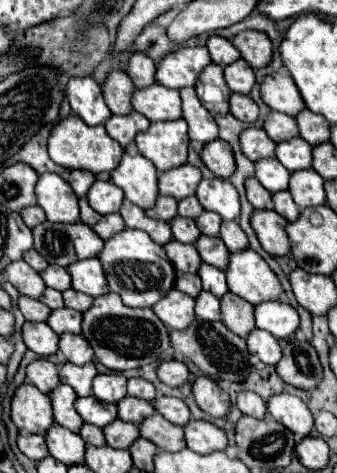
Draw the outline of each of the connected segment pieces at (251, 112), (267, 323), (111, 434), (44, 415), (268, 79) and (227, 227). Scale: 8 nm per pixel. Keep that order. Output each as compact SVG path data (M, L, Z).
M230 94L230 114L234 114L234 118L238 118L242 122L252 124L258 118L258 106L254 104L254 100L250 96Z
M268 300L264 304L256 304L254 318L256 328L270 332L278 340L290 338L300 324L298 312L288 302L282 300Z
M114 420L112 424L108 424L104 430L104 438L106 444L110 448L130 448L130 444L140 438L138 426L130 424L130 422L122 422L122 420Z
M24 380L24 384L14 390L14 396L10 400L10 418L18 430L44 434L54 424L50 398L34 388L34 384Z
M278 70L264 76L260 84L260 96L272 110L288 116L294 116L304 110L300 92L294 80L290 80L290 74L286 70Z
M234 220L232 222L222 222L220 238L224 240L224 244L230 252L240 252L240 250L248 248L248 238L242 232L242 228L238 226L238 222L234 222Z

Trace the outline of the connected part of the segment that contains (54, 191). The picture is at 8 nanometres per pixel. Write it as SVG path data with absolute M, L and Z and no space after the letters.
M40 174L36 184L36 200L50 222L72 224L80 218L78 198L70 184L58 174Z

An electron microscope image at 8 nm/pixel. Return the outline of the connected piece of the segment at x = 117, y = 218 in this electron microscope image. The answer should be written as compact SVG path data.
M116 212L116 214L106 214L106 216L102 216L102 218L98 220L98 224L94 224L92 230L94 230L102 240L108 240L110 236L122 232L124 228L126 228L126 226L124 226L124 222L122 222L122 216Z

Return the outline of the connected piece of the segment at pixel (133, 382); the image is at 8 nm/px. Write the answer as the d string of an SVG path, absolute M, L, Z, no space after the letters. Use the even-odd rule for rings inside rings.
M130 378L130 380L128 380L128 394L152 402L154 396L156 396L156 390L154 390L154 386L152 386L148 380L144 380L144 378Z

